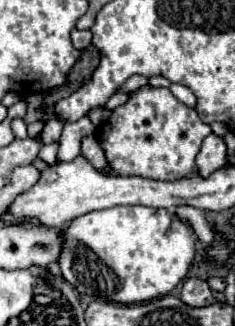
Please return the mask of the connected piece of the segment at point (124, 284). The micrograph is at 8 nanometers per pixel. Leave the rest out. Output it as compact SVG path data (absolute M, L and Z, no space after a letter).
M115 206L101 212L89 212L71 220L71 224L63 230L65 246L59 258L59 268L63 278L75 286L77 292L97 296L109 302L119 304L135 304L147 302L159 296L169 294L187 274L193 256L195 256L195 232L191 226L183 224L177 214L159 208L145 206Z

